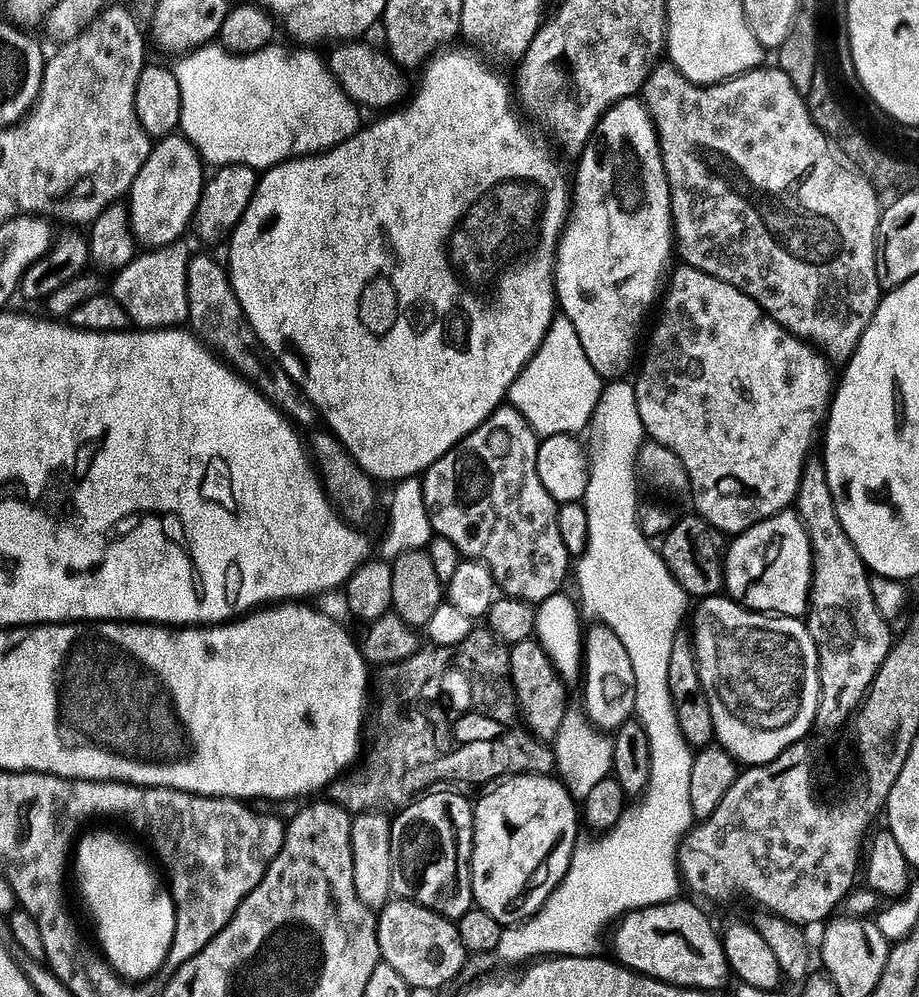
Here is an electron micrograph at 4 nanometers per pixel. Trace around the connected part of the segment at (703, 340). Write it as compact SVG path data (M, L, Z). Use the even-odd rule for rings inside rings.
M687 266L678 268L671 273L670 287L662 300L664 313L661 314L660 321L657 322L656 329L652 332L652 341L648 344L648 353L644 356L640 377L634 380L638 411L645 424L647 435L653 441L677 452L682 463L688 460L688 465L684 468L686 470L692 468L691 474L688 475L688 482L690 496L695 499L695 511L698 512L704 508L704 512L708 512L708 516L712 516L712 520L716 520L716 524L724 524L724 528L740 528L745 532L747 528L752 528L761 520L768 520L780 512L789 511L795 505L804 468L813 455L812 447L815 444L817 447L818 437L825 427L828 410L832 406L834 376L832 380L832 372L828 369L829 361L823 355L818 354L813 345L800 339L799 336L793 336L777 320L767 316L749 296L742 294L742 290L738 290L710 274L700 272L697 268Z

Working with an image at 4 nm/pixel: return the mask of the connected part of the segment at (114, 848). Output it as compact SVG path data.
M91 832L81 835L74 848L74 880L76 876L76 888L96 923L96 936L100 939L101 948L99 951L111 964L117 977L125 981L148 980L167 962L168 956L173 955L176 903L172 901L172 893L166 887L161 873L152 869L153 861L148 861L130 841L112 832Z

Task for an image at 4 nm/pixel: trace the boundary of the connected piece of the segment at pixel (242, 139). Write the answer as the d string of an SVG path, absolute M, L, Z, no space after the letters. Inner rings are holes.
M205 46L181 55L174 64L178 86L182 90L182 118L179 131L200 149L205 165L221 168L226 165L246 165L265 172L301 156L315 156L331 152L362 127L361 109L344 93L344 87L336 81L331 67L315 56L312 50L296 50L280 64L275 47L263 52L233 54L223 46Z

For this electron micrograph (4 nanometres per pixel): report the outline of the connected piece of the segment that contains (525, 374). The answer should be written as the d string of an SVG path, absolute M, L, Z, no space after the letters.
M553 323L542 346L508 391L507 403L523 416L537 437L580 434L592 422L602 391L600 376L590 366L578 334L563 323Z

